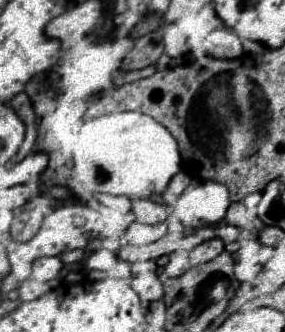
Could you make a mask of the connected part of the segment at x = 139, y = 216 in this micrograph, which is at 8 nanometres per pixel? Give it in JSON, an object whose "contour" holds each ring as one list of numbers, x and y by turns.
{"contour":[[134,199,132,201,132,213,134,213,136,221,144,223,144,225,158,225,168,217,166,205,154,203,150,199]]}

